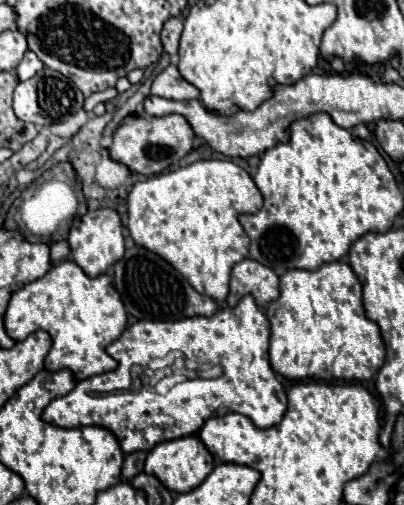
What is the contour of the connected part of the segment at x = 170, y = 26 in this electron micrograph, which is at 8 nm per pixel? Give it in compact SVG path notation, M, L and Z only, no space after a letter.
M169 18L161 30L161 44L167 54L177 54L179 50L179 38L183 30L183 20L179 18Z

